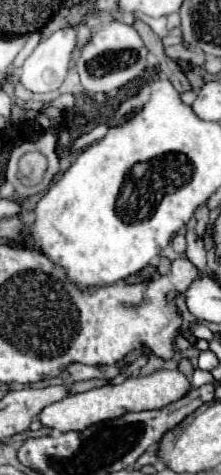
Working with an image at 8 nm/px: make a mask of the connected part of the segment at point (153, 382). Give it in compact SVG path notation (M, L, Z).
M159 370L151 376L139 376L139 378L127 378L121 384L107 384L83 394L73 394L73 396L65 396L63 400L49 404L45 410L41 410L39 420L43 422L43 426L47 428L55 428L59 432L71 432L71 430L85 430L93 424L99 424L103 420L115 420L119 416L123 416L123 412L143 412L143 410L159 410L165 408L167 404L183 398L191 388L191 382L187 380L185 374L181 374L179 370Z

